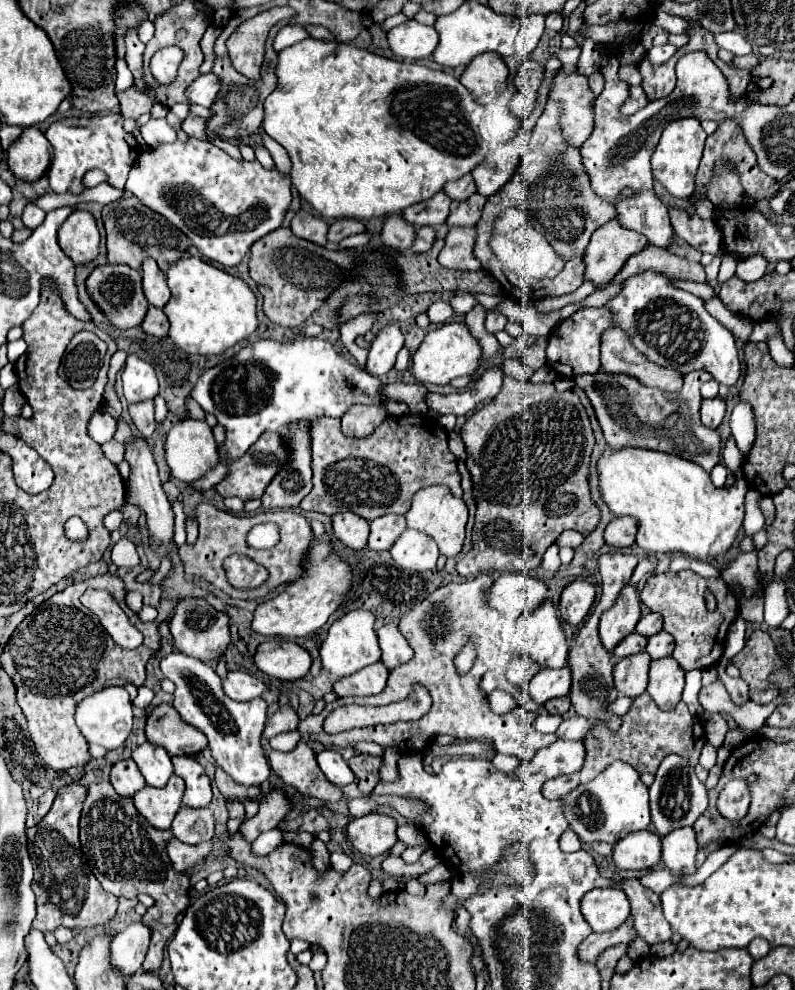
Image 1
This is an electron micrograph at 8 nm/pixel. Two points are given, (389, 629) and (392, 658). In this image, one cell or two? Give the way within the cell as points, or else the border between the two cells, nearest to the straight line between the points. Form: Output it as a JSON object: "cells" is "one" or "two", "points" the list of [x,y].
{"cells":"one","points":[[387,644]]}

